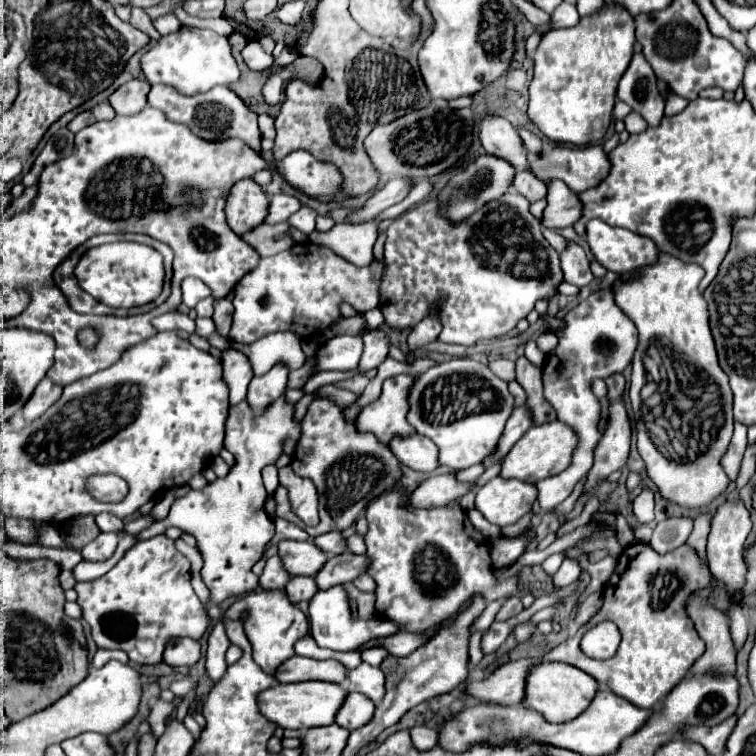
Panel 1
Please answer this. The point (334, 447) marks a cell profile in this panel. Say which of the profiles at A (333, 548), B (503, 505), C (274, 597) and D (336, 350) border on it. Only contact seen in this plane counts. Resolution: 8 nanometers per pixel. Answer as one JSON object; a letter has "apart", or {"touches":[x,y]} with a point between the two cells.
{"A":{"touches":[326,532]},"B":"apart","C":"apart","D":"apart"}

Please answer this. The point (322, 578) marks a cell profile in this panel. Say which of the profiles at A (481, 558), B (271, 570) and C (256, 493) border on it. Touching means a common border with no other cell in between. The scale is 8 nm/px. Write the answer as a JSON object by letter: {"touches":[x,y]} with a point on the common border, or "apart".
{"A":{"touches":[367,562]},"B":"apart","C":"apart"}

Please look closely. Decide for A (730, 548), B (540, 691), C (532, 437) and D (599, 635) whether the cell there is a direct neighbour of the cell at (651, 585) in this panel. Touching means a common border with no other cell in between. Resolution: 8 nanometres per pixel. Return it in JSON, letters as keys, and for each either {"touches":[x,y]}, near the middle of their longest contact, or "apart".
{"A":{"touches":[719,579]},"B":{"touches":[574,667]},"C":"apart","D":{"touches":[593,627]}}

